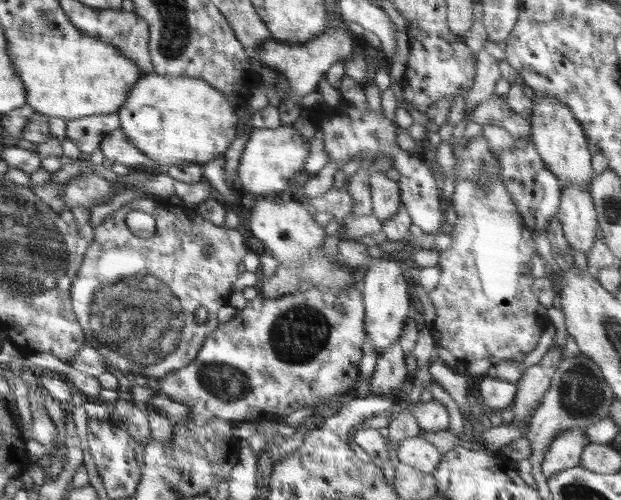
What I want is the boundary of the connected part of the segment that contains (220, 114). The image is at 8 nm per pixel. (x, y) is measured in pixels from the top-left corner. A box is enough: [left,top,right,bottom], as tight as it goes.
[119,72,241,165]

